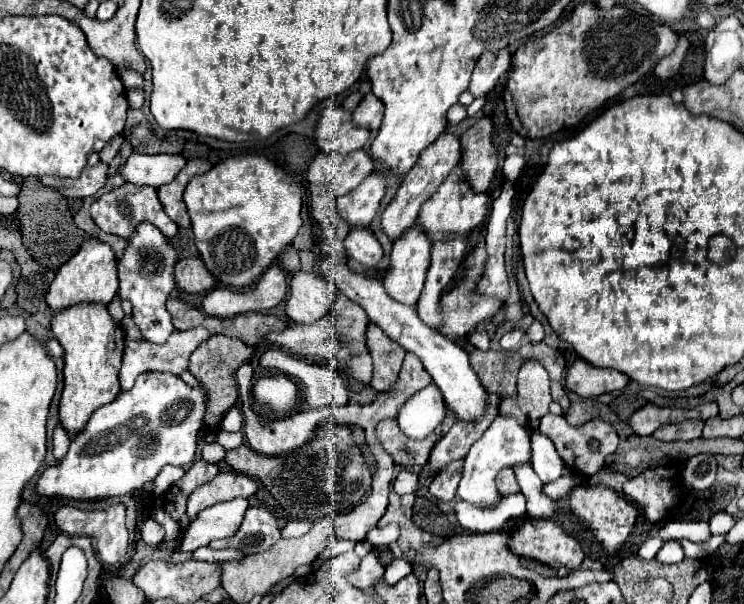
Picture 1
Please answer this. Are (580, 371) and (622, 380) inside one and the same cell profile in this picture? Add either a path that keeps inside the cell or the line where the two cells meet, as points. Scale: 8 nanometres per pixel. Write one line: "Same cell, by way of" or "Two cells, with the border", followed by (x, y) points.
Same cell, by way of (599, 377)

